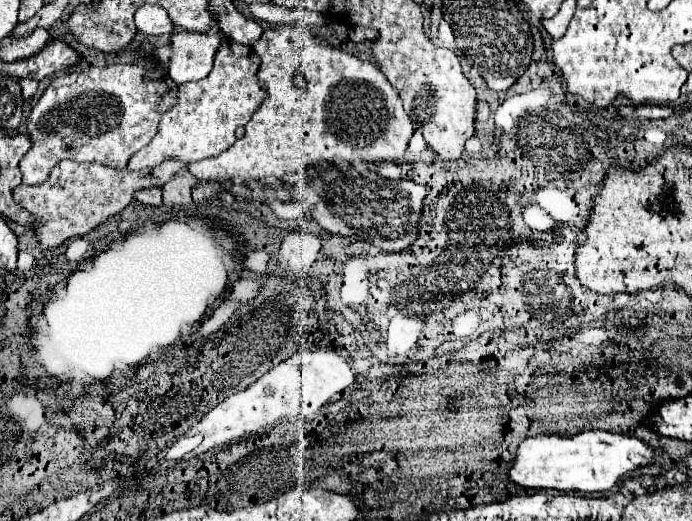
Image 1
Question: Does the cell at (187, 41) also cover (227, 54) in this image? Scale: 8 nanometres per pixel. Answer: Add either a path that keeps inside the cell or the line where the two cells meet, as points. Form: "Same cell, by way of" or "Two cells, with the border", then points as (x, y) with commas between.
Two cells, with the border (180, 86), (186, 82), (203, 80), (208, 76), (213, 68), (215, 53), (224, 38)

